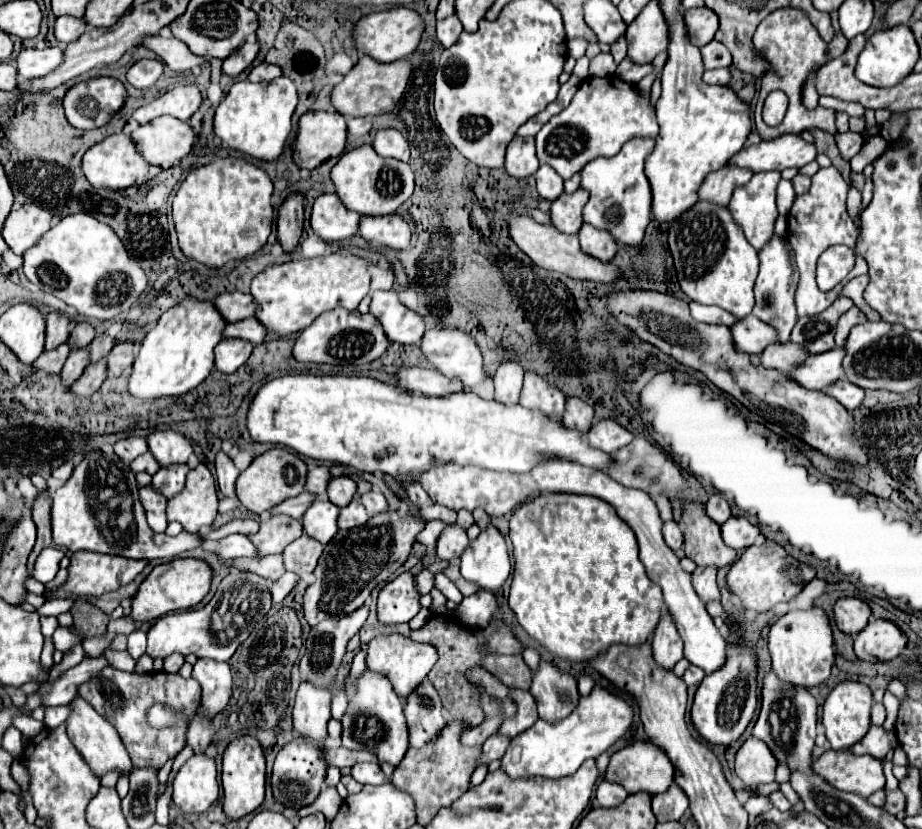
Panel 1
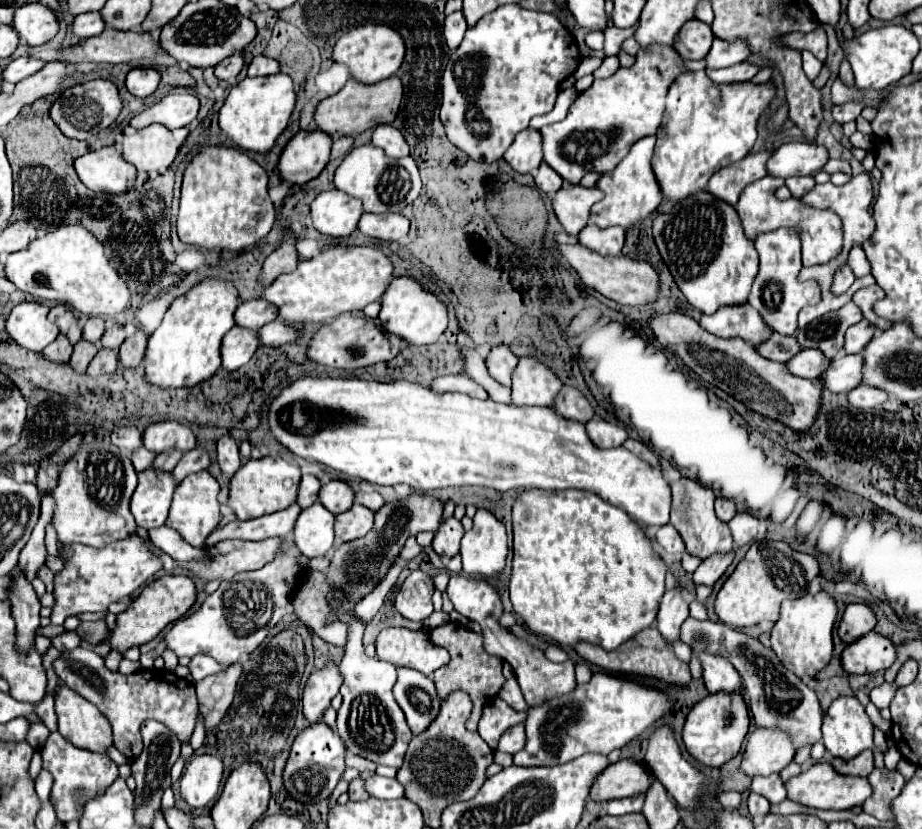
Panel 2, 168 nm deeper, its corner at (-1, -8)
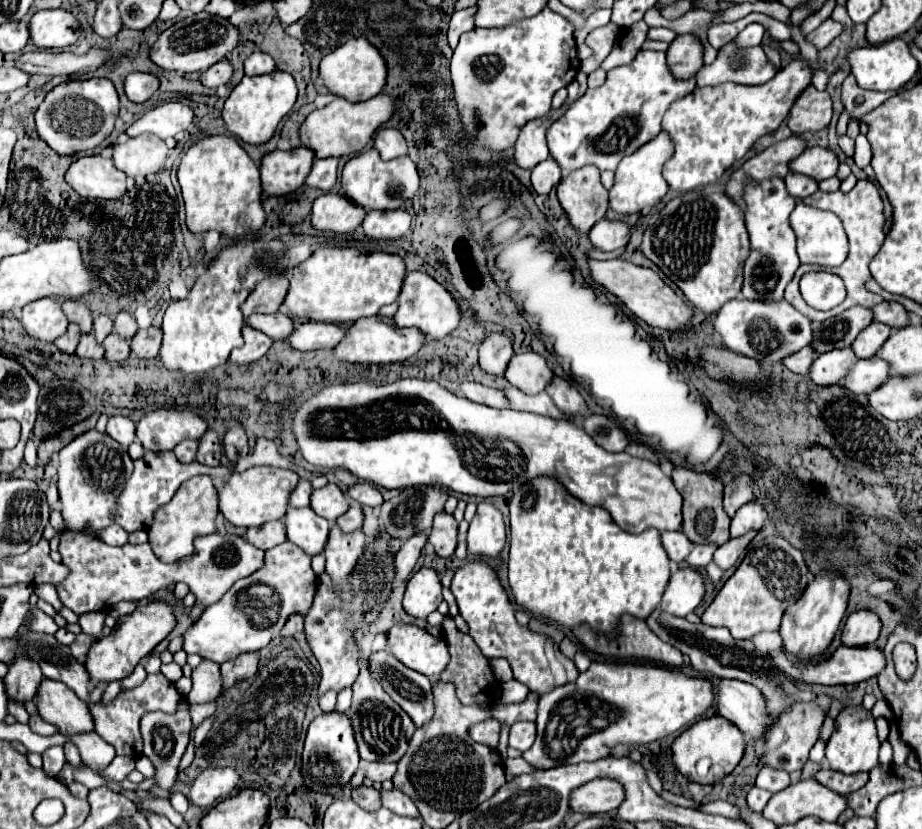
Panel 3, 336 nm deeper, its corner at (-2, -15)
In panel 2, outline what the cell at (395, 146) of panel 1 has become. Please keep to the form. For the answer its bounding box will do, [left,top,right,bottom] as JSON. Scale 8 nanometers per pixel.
[371,125,409,159]

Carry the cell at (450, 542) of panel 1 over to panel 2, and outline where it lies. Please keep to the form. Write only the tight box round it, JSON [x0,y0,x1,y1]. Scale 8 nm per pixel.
[433,517,463,557]

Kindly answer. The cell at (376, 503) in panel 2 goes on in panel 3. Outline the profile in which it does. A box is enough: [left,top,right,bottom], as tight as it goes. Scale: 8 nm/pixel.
[348,482,384,508]

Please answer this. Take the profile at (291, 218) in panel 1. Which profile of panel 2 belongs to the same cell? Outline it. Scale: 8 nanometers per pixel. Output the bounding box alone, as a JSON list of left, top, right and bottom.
[259,231,297,287]

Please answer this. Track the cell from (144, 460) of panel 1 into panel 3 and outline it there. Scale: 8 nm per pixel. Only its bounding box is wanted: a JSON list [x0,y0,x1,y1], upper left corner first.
[174,440,198,464]

